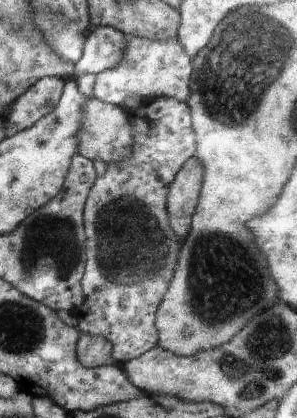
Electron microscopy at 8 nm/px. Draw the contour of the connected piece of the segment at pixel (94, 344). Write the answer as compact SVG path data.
M80 332L76 353L78 361L85 368L95 368L116 364L112 359L112 345L102 336Z

